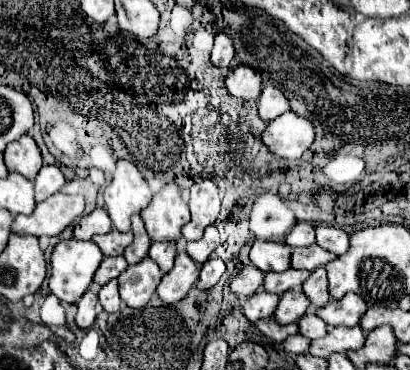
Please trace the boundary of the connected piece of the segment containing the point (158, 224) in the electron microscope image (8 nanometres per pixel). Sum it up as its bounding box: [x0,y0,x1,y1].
[141,182,189,240]

